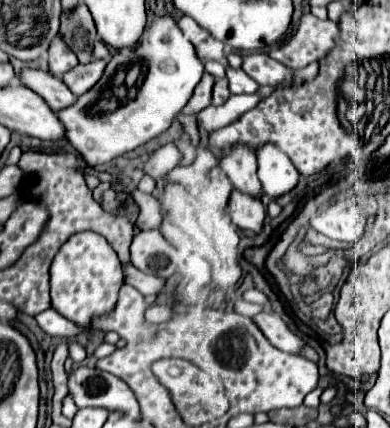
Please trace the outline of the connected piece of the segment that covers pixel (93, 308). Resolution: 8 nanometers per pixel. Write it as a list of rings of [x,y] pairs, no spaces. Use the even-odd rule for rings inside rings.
[[[79,232],[71,236],[51,264],[51,306],[89,334],[97,332],[93,328],[95,318],[115,310],[121,286],[123,268],[119,258],[111,244],[95,232]]]

